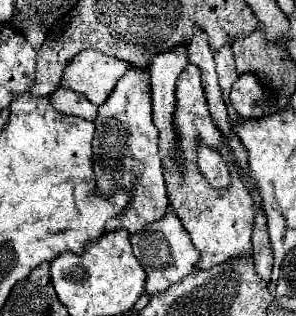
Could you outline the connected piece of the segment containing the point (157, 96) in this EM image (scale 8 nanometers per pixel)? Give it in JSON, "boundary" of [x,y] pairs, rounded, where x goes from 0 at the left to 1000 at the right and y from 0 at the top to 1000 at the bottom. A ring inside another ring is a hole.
{"boundary":[[[598,139],[591,152],[530,171],[503,209],[517,285],[517,386],[537,405],[544,500],[591,487],[598,468],[598,437],[584,437],[578,367],[591,348],[591,266],[632,196],[632,152],[618,139]]]}

